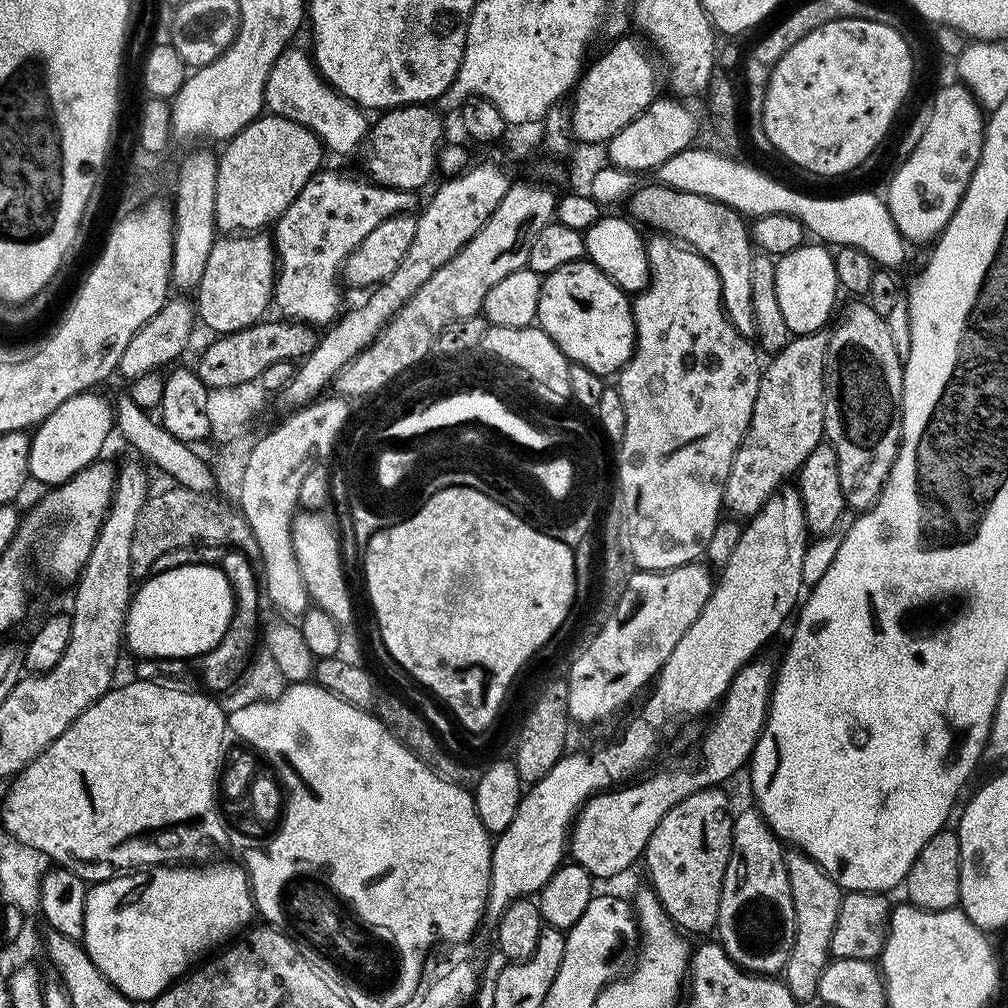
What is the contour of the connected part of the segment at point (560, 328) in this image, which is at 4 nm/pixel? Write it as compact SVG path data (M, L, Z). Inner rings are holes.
M587 259L558 266L558 270L540 281L536 324L564 351L574 364L594 370L608 378L619 373L636 350L636 327L632 317L632 300L598 266Z

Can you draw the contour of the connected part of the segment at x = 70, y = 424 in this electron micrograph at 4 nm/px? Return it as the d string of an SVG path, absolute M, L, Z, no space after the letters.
M89 390L62 402L62 406L58 406L58 410L54 410L54 414L47 416L31 433L29 474L33 481L48 484L44 486L67 484L103 453L100 451L108 435L112 436L114 432L114 408L96 394Z

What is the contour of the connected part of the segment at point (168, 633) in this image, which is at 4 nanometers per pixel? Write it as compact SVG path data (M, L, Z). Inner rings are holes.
M192 564L184 566L168 566L165 572L157 571L155 574L149 575L147 579L143 581L144 584L135 589L132 597L132 605L128 607L128 622L126 625L126 648L132 652L137 652L136 656L140 658L145 657L160 657L162 659L178 659L183 658L199 658L204 655L205 652L209 652L210 649L216 647L223 636L226 634L226 630L230 626L232 612L235 610L236 597L226 574L216 564Z

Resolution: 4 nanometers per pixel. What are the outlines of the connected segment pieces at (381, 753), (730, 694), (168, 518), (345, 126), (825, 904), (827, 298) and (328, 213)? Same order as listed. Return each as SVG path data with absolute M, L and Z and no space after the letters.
M315 682L289 683L285 692L273 701L259 701L248 705L242 710L231 710L226 716L226 728L240 740L245 740L249 749L256 744L276 760L280 772L284 772L284 780L288 780L288 788L292 788L290 794L290 807L288 807L288 821L282 822L277 830L276 837L268 841L262 854L252 854L246 863L248 883L252 886L252 903L255 911L265 916L267 923L272 926L280 926L280 906L276 905L276 892L282 892L284 876L292 876L292 872L312 872L320 868L332 876L332 881L372 924L392 924L394 930L398 930L400 941L410 946L433 943L435 936L440 940L449 940L456 944L459 940L468 940L476 932L476 927L486 916L488 907L488 887L490 886L490 874L492 873L492 846L490 834L482 826L478 818L476 801L473 793L467 788L459 788L457 784L446 782L433 768L428 768L401 742L393 736L392 731L380 721L380 717L371 711L359 708L356 704L346 702L338 698L330 690L326 690L321 684Z
M760 659L749 660L738 670L738 674L734 674L708 733L685 760L662 768L645 780L632 782L637 784L629 783L606 792L597 792L580 809L572 822L570 856L597 881L612 880L622 875L635 860L637 863L650 842L650 834L658 830L658 822L662 822L664 815L675 804L682 802L682 798L690 798L690 794L703 788L723 785L723 780L730 779L743 764L745 767L751 761L754 746L768 717L774 679L773 661L771 664L768 660Z
M171 487L157 496L156 493L149 495L142 506L138 526L134 526L134 538L130 542L133 577L147 577L150 570L157 567L155 564L163 561L163 554L183 547L236 548L252 562L260 560L258 538L254 538L254 530L250 530L250 522L246 522L239 507L232 505L231 508L227 499L216 494Z
M296 47L285 48L274 62L270 78L266 78L265 109L271 115L306 126L329 153L337 152L340 156L348 156L356 151L359 153L370 136L370 120L364 117L367 116L365 109L347 100L342 93L334 91L317 71L316 61L311 55L305 49L303 52Z
M792 850L784 857L786 874L790 878L790 898L794 898L794 950L790 950L788 965L782 973L782 979L790 994L801 1002L817 999L816 991L820 975L832 956L830 938L834 938L834 922L838 922L838 910L842 906L844 892L840 884L814 862L805 852Z
M805 242L798 250L776 260L778 306L782 306L789 333L805 336L825 327L838 293L832 257L833 253L823 243Z
M327 170L315 172L310 178L310 182L306 182L306 186L302 186L298 198L294 198L294 202L290 202L290 206L286 206L286 210L276 220L274 243L278 271L274 289L274 308L280 311L277 313L281 317L302 320L305 324L313 326L331 325L342 312L340 284L342 285L342 269L348 256L382 222L386 222L392 216L411 213L417 207L416 192L403 192L397 188L387 188L377 184L371 178L361 176L351 176L348 172L327 172Z

